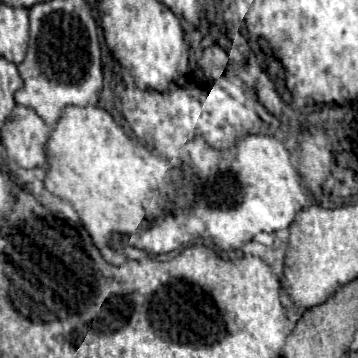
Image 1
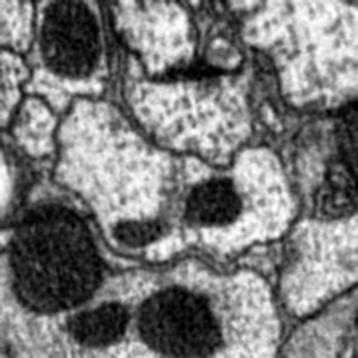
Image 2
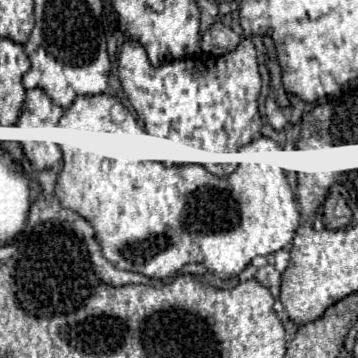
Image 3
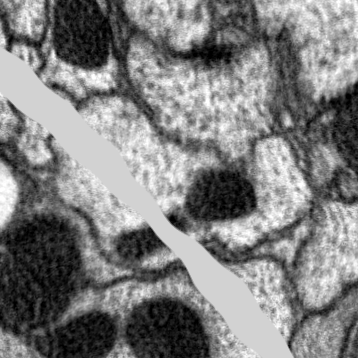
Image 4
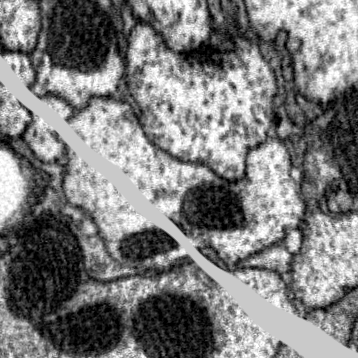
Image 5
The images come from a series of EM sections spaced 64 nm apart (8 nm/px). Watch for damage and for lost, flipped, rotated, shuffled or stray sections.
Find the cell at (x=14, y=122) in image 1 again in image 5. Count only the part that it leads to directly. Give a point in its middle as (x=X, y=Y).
(x=43, y=139)

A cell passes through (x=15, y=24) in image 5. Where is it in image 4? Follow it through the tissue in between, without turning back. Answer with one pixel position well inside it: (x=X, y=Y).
(x=24, y=5)

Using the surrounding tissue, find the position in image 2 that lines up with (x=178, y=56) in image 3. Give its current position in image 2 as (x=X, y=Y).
(x=178, y=65)

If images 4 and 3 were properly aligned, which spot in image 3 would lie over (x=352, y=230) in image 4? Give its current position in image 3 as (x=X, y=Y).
(x=334, y=259)

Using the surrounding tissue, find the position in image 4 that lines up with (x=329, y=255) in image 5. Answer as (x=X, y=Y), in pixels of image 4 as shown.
(x=341, y=243)

